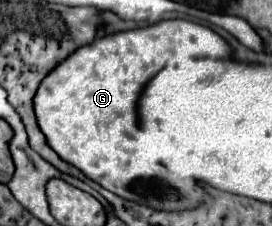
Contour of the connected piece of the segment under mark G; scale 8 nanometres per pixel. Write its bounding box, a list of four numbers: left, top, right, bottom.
[34,20,232,210]

